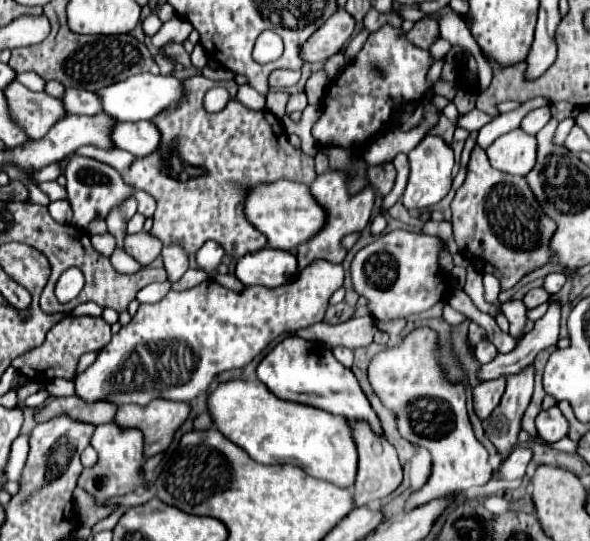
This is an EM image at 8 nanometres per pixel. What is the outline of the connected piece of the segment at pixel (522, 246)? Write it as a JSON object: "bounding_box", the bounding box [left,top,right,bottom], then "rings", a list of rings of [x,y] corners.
{"bounding_box":[452,145,556,289],"rings":[[[476,145],[470,155],[466,181],[452,199],[452,227],[458,251],[464,255],[464,259],[468,259],[468,263],[474,265],[476,271],[492,273],[500,281],[500,289],[510,289],[528,271],[548,263],[548,243],[556,225],[552,225],[552,221],[540,211],[540,205],[536,203],[526,179],[496,171],[488,161],[486,151]]]}

